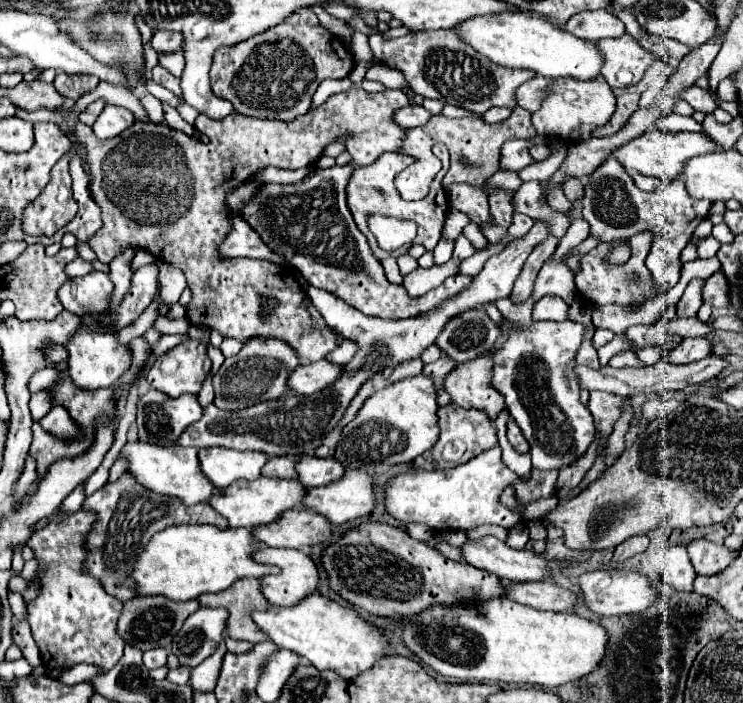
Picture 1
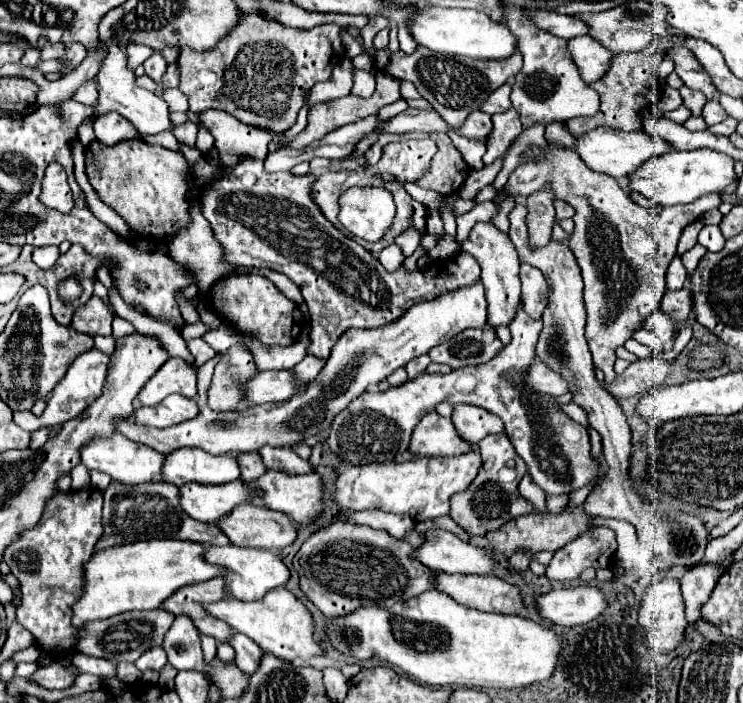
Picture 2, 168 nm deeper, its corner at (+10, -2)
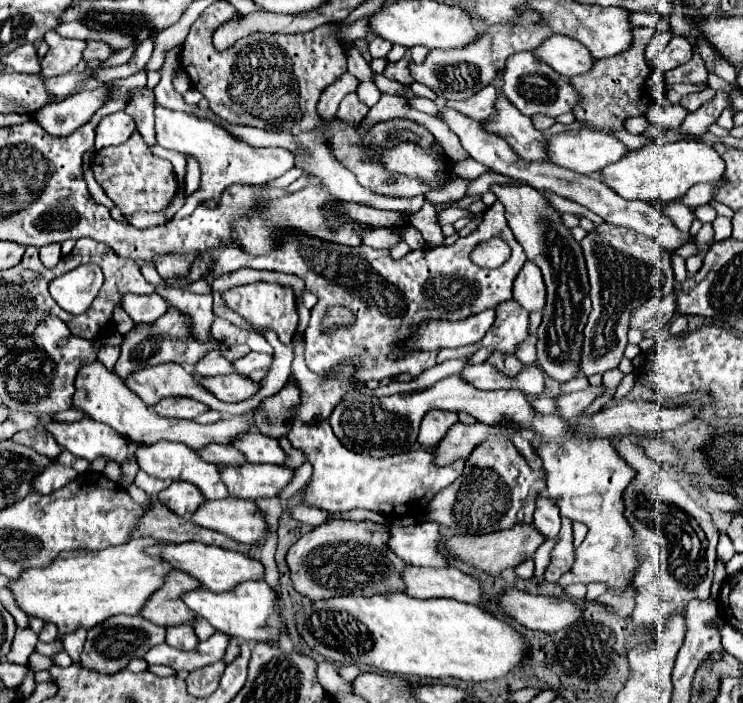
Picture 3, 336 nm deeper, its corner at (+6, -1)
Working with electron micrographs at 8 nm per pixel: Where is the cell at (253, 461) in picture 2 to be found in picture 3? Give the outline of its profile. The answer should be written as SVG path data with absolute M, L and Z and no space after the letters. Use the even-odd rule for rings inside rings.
M208 445L206 449L202 449L198 453L204 461L216 463L216 465L238 467L238 463L246 463L244 455L240 455L240 451L236 451L236 447L232 447L232 445Z

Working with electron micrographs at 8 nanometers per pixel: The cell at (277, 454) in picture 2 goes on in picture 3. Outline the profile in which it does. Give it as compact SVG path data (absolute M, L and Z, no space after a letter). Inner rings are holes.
M252 431L252 433L240 435L234 441L234 447L240 449L250 463L276 463L276 465L284 465L286 459L288 459L288 455L280 447L278 439L268 437L268 435L260 435L260 431Z

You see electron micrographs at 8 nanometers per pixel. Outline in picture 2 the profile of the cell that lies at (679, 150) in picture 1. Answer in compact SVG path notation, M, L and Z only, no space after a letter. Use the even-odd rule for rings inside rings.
M596 128L596 130L584 132L582 136L576 138L574 150L578 152L578 156L586 162L586 166L590 170L608 174L612 178L624 178L624 176L628 176L628 172L634 172L650 156L664 154L672 148L668 148L668 144L664 144L664 140L652 140L644 132L620 132L614 128Z

